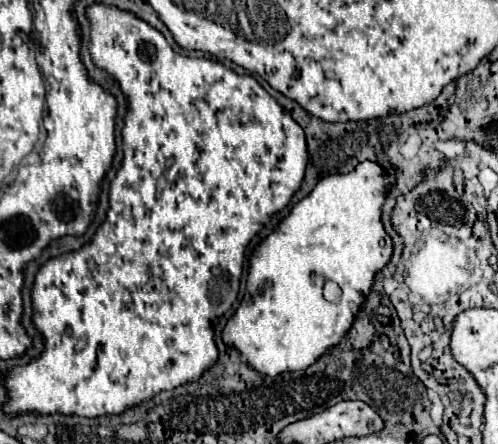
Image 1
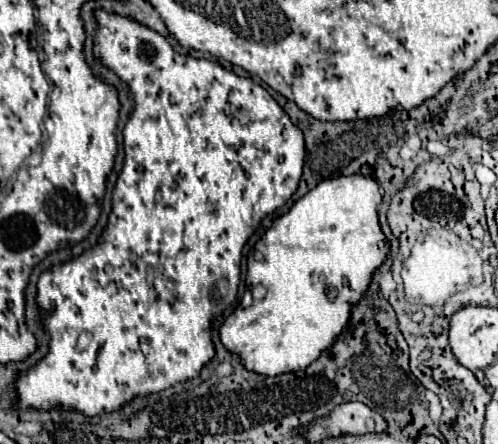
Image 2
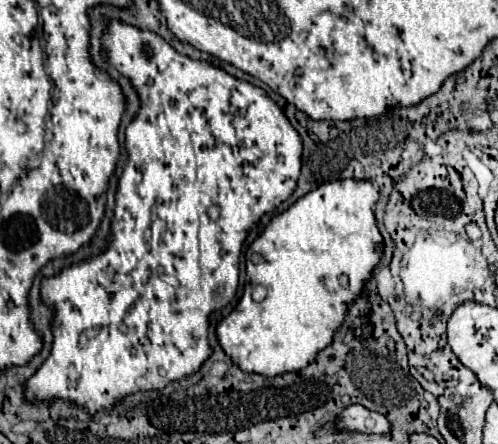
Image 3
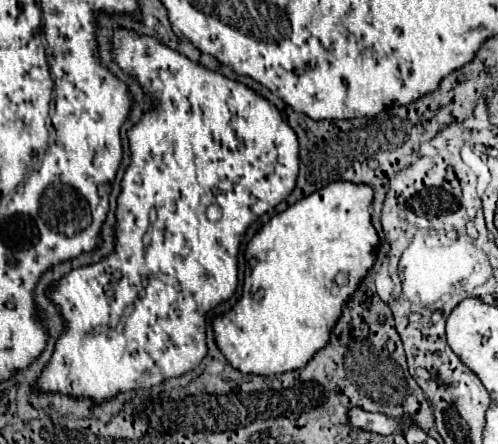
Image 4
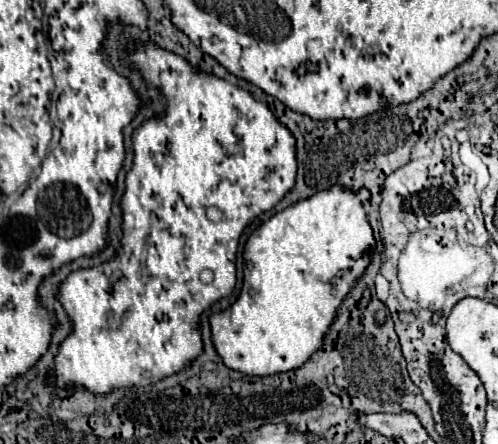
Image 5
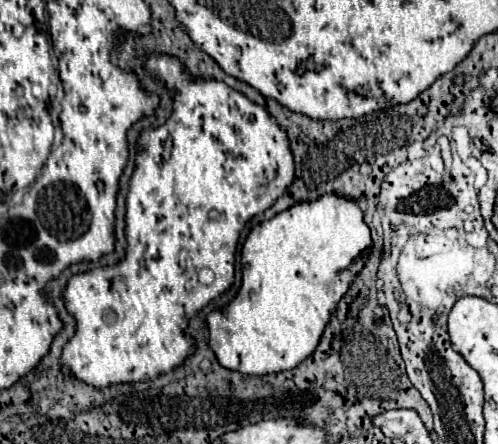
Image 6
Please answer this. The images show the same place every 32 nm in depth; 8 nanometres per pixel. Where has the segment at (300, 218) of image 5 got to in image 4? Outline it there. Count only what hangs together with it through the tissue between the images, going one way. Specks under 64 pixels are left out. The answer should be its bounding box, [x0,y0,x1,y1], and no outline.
[214,182,380,376]

